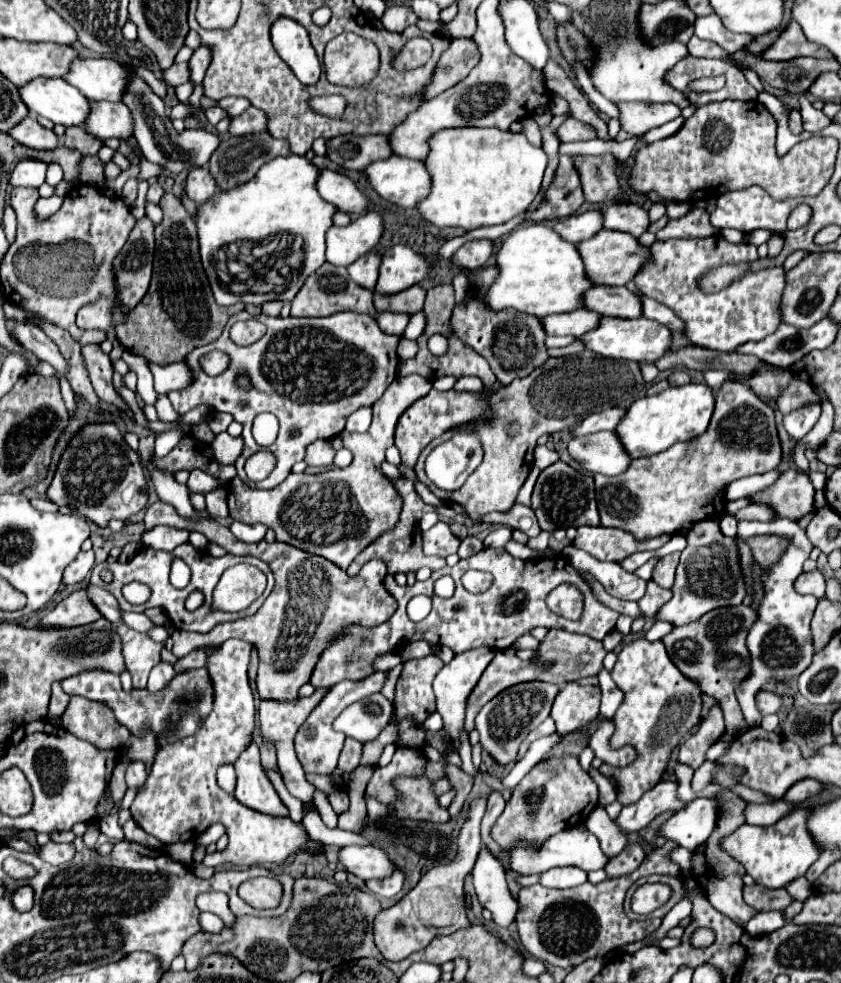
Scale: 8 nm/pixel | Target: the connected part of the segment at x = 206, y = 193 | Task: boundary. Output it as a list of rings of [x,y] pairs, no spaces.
[[[192,169],[186,179],[186,195],[196,205],[204,205],[208,199],[212,199],[216,193],[216,181],[212,181],[212,175],[206,169]]]

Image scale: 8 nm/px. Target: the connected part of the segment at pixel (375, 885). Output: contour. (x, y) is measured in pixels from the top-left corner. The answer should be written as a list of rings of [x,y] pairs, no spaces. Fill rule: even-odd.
[[[396,871],[388,879],[370,879],[370,881],[366,881],[366,887],[368,887],[368,891],[376,893],[378,897],[394,897],[402,889],[402,883],[404,883],[404,875],[402,875],[402,871]]]

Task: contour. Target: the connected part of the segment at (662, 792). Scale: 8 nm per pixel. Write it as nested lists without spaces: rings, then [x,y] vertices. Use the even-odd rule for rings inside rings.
[[[658,783],[646,791],[636,803],[624,805],[616,823],[622,831],[634,833],[644,829],[654,817],[684,809],[686,803],[678,799],[678,783]]]

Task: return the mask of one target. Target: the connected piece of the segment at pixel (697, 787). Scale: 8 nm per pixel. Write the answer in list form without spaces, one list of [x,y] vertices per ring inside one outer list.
[[[706,761],[700,769],[696,769],[694,773],[694,779],[692,779],[692,791],[698,795],[698,797],[712,797],[714,793],[718,793],[722,787],[718,783],[712,783],[714,779],[714,773],[718,771],[716,767],[716,761]]]

